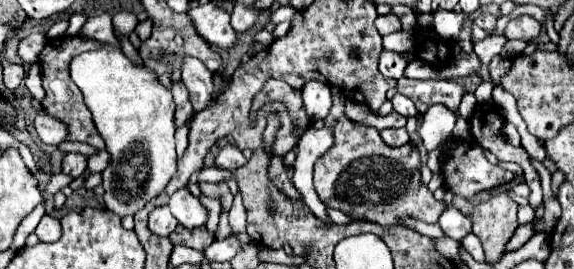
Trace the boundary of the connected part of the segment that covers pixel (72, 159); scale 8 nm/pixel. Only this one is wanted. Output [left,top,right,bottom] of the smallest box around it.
[62,153,86,177]

